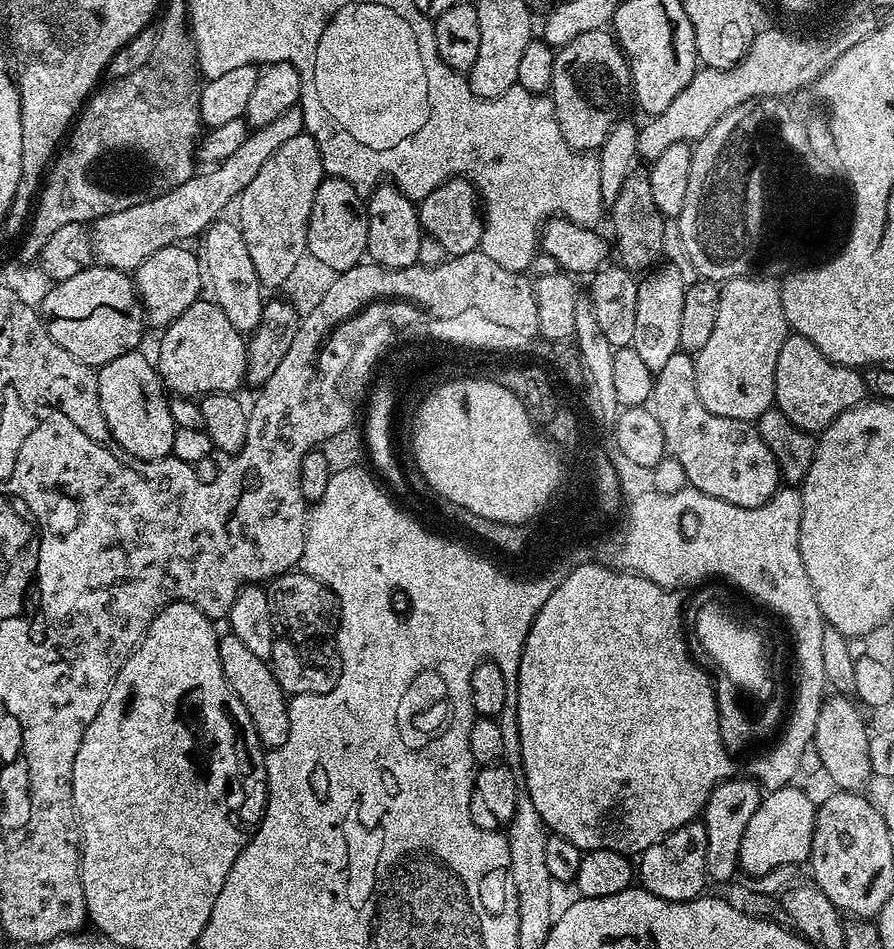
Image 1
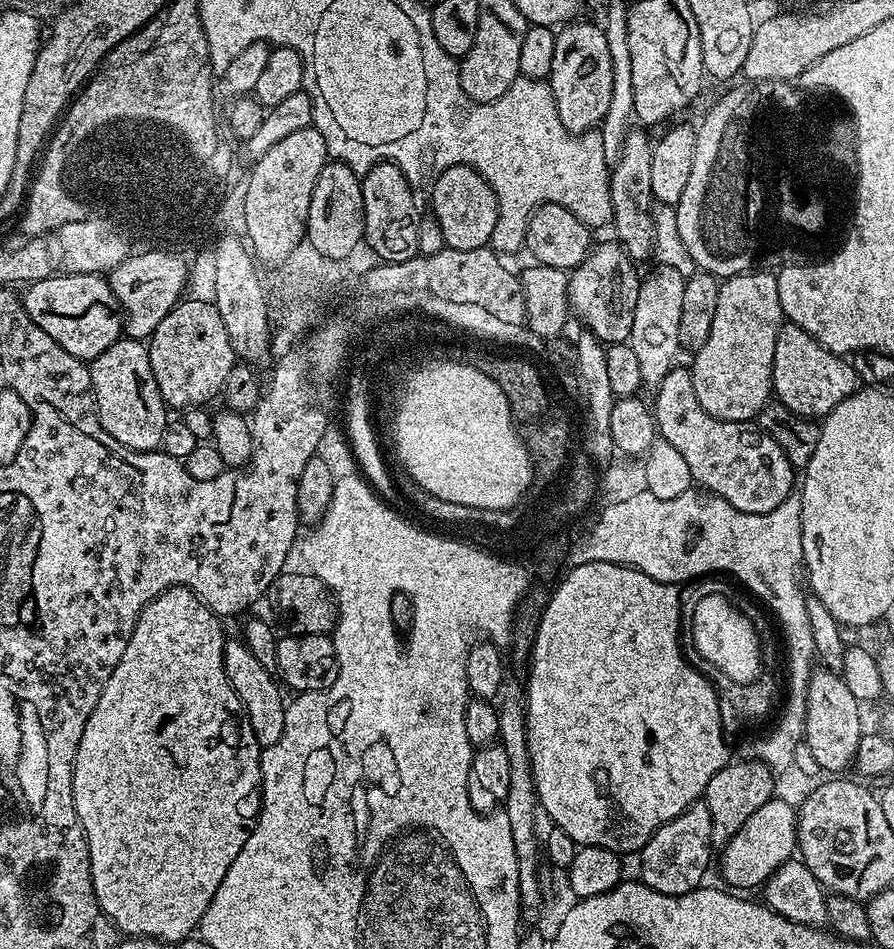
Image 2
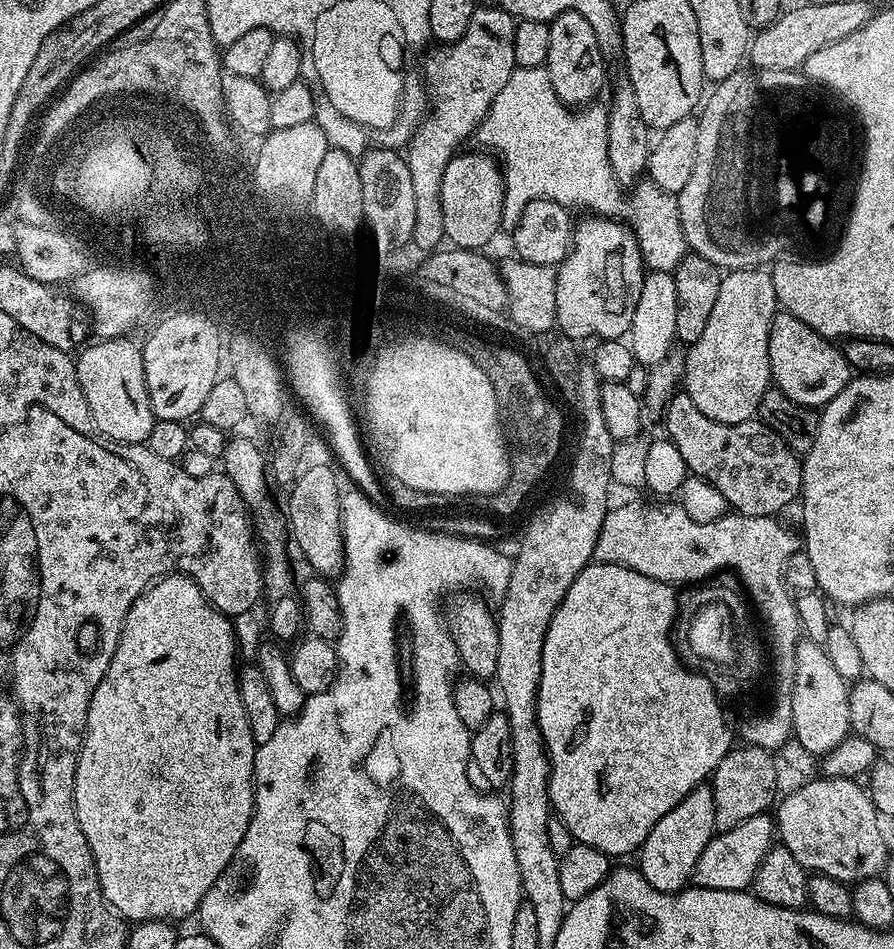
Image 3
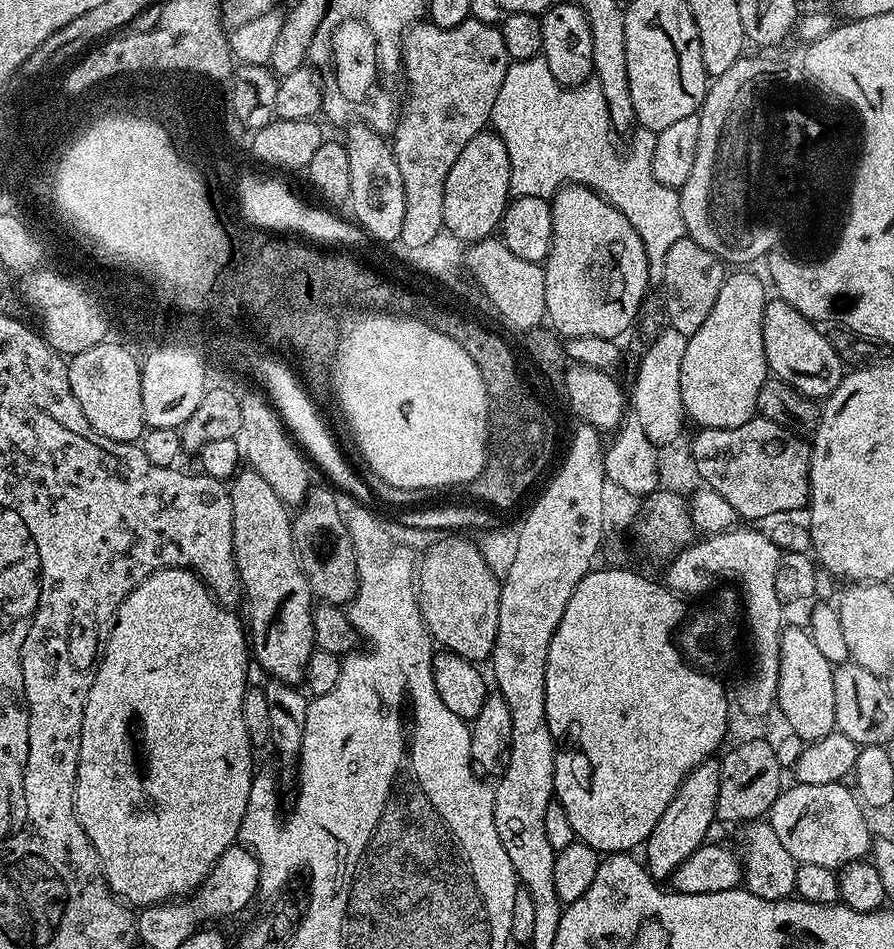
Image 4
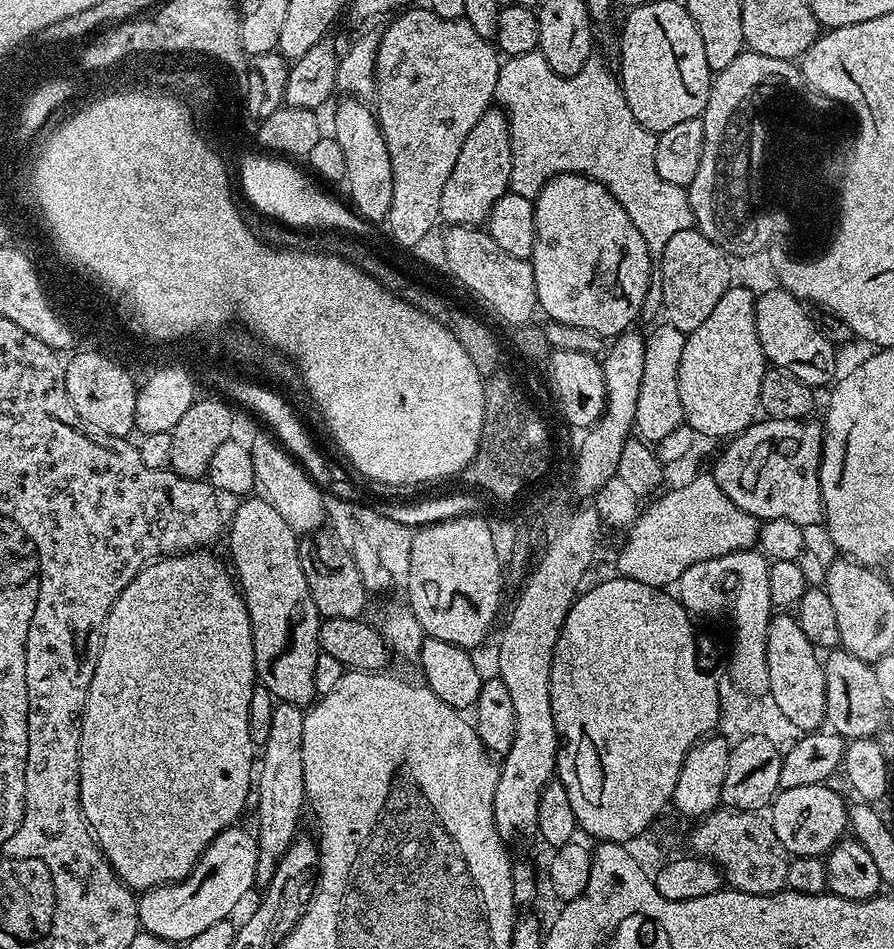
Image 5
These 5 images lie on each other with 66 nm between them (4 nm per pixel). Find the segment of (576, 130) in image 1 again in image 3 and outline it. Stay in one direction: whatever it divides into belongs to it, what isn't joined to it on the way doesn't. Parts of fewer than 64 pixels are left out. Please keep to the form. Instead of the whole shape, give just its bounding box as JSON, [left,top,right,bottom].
[547,12,606,106]

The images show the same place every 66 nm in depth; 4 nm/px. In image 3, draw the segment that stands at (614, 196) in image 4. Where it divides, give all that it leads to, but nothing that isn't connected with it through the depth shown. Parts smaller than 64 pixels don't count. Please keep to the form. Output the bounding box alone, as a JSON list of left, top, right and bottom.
[474,67,690,273]

